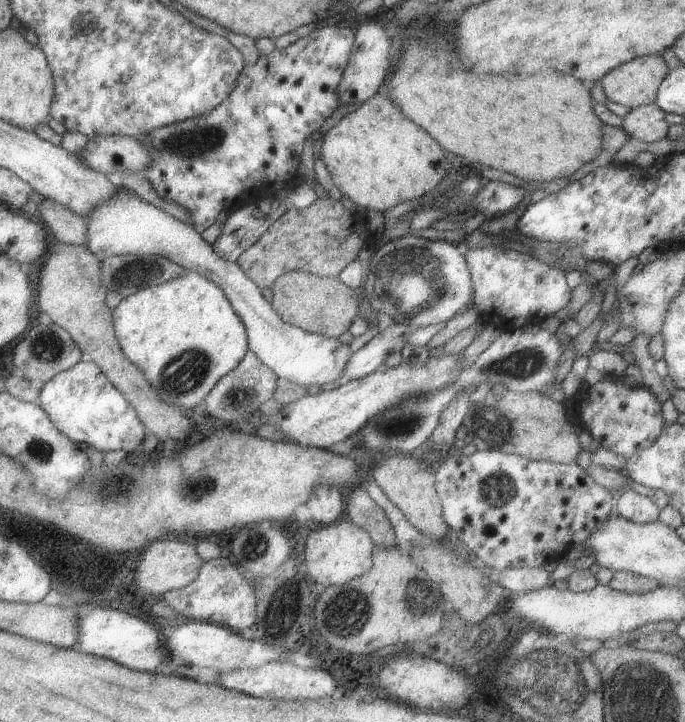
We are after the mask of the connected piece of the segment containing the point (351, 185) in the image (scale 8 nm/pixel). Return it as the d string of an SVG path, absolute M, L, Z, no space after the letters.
M383 92L364 102L355 111L347 113L331 127L324 137L321 154L335 186L343 196L352 198L366 210L381 212L427 194L439 185L450 170L447 154L443 154L441 144L429 132L425 132L425 128L409 120L409 116L405 116L403 110Z

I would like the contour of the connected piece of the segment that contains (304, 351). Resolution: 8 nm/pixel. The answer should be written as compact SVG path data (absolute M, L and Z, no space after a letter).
M124 185L121 190L123 192L91 210L91 216L87 218L87 246L101 260L119 255L161 255L185 269L199 272L210 278L211 282L216 282L219 288L223 288L243 322L246 322L250 350L258 354L278 374L280 380L305 386L344 381L349 358L354 353L349 344L343 344L335 337L307 332L285 322L272 301L265 300L261 288L245 274L241 265L219 256L216 247L209 244L195 226L171 216L163 208L157 208L155 204L141 198L135 190Z

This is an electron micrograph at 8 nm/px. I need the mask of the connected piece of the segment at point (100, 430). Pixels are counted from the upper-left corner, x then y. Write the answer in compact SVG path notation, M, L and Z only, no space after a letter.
M86 359L78 362L73 368L57 374L53 380L45 383L40 391L41 405L50 414L55 426L75 442L81 442L81 444L85 442L85 444L91 444L105 452L125 450L127 454L135 452L137 446L141 446L145 442L148 432L145 430L145 424L139 420L137 409L110 381L110 378L96 362Z

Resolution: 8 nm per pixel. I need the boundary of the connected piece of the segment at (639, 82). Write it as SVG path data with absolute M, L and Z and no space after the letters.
M643 55L612 68L605 77L600 78L600 85L607 99L632 109L655 102L659 84L668 71L661 55Z

